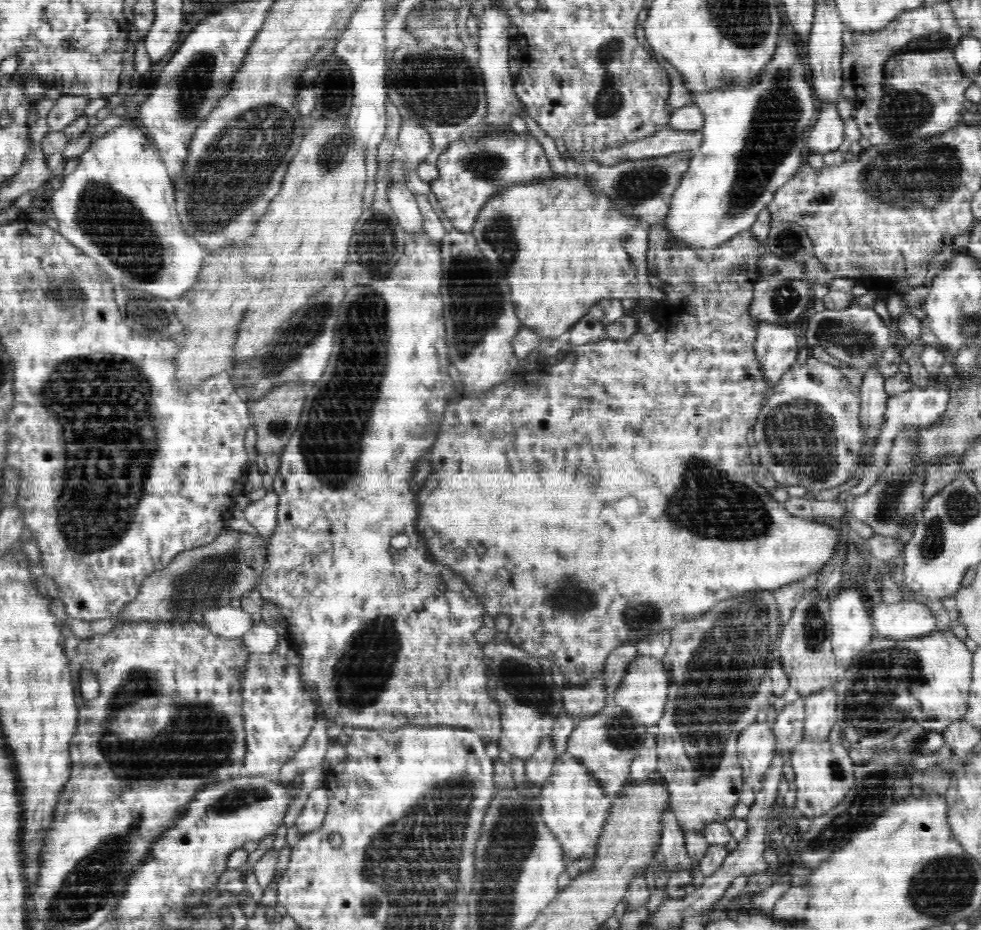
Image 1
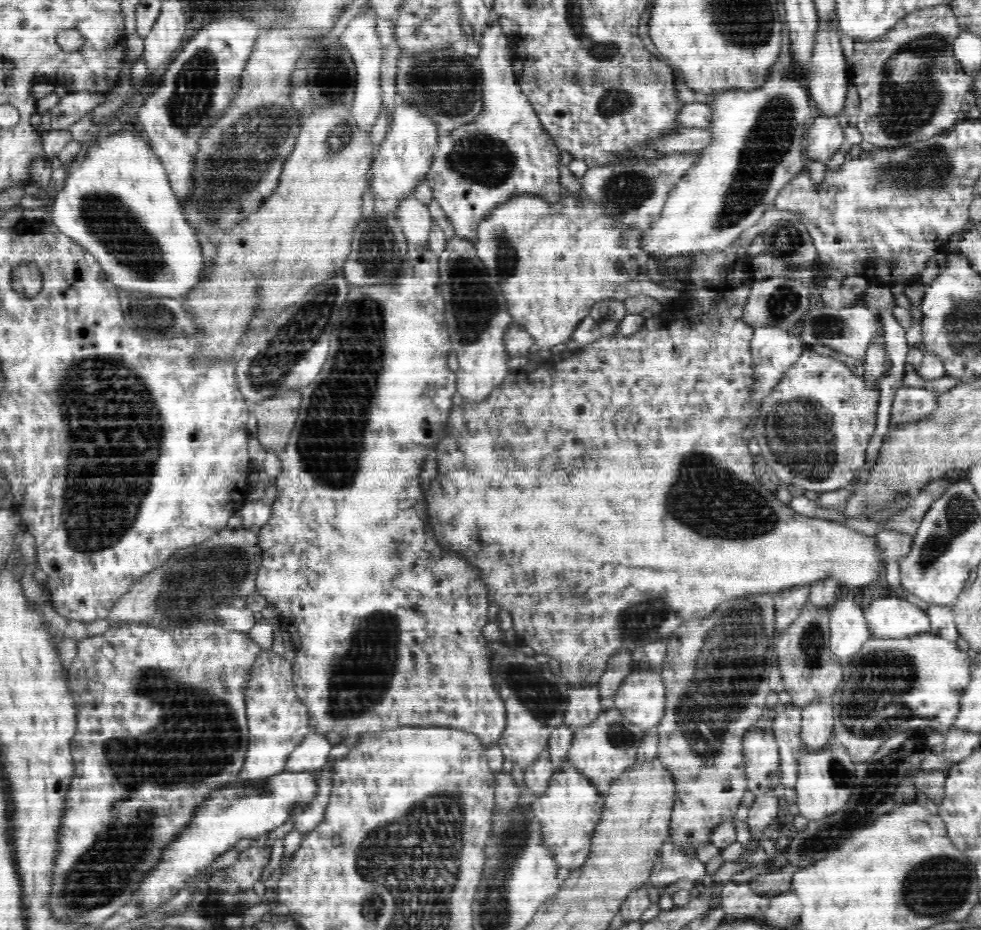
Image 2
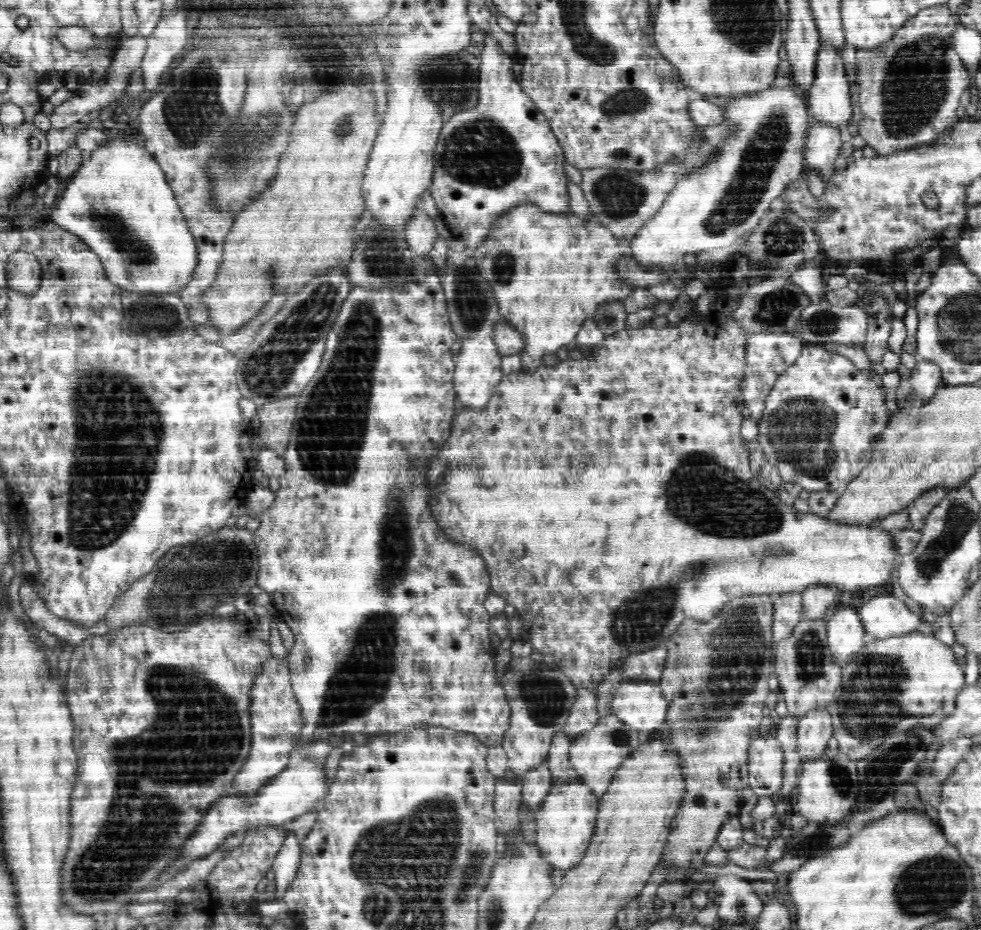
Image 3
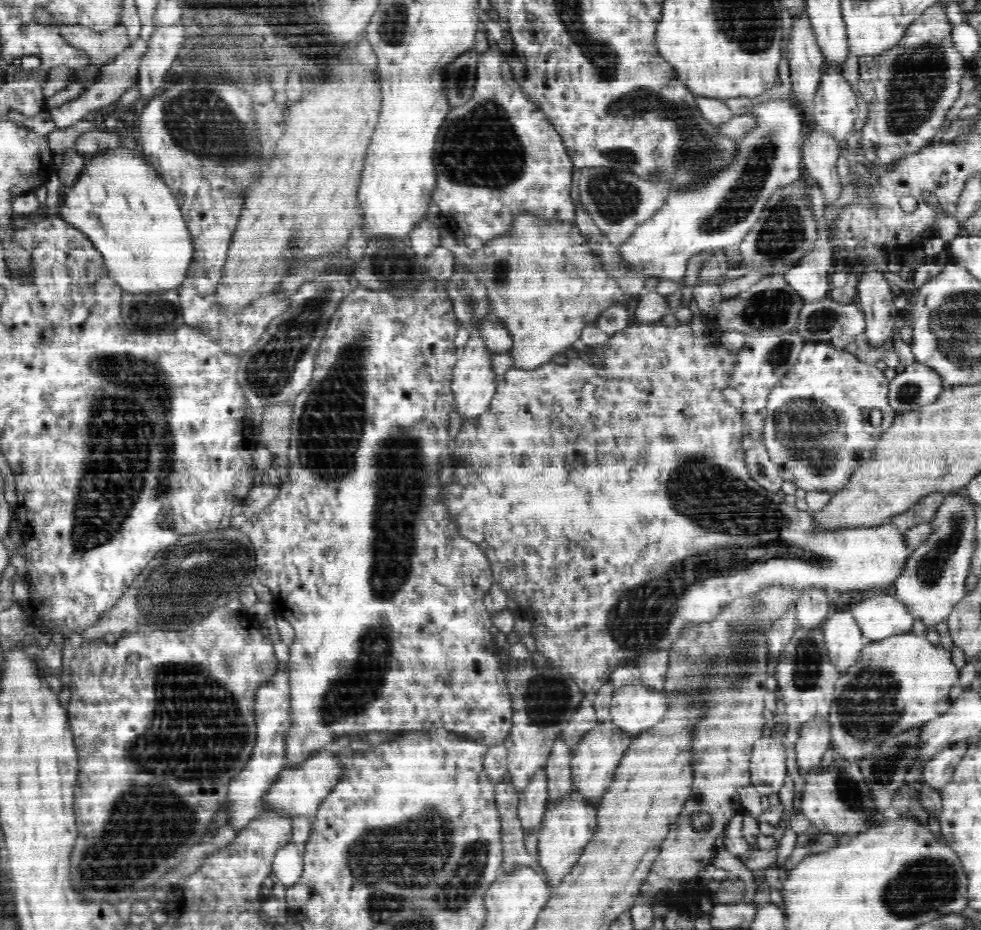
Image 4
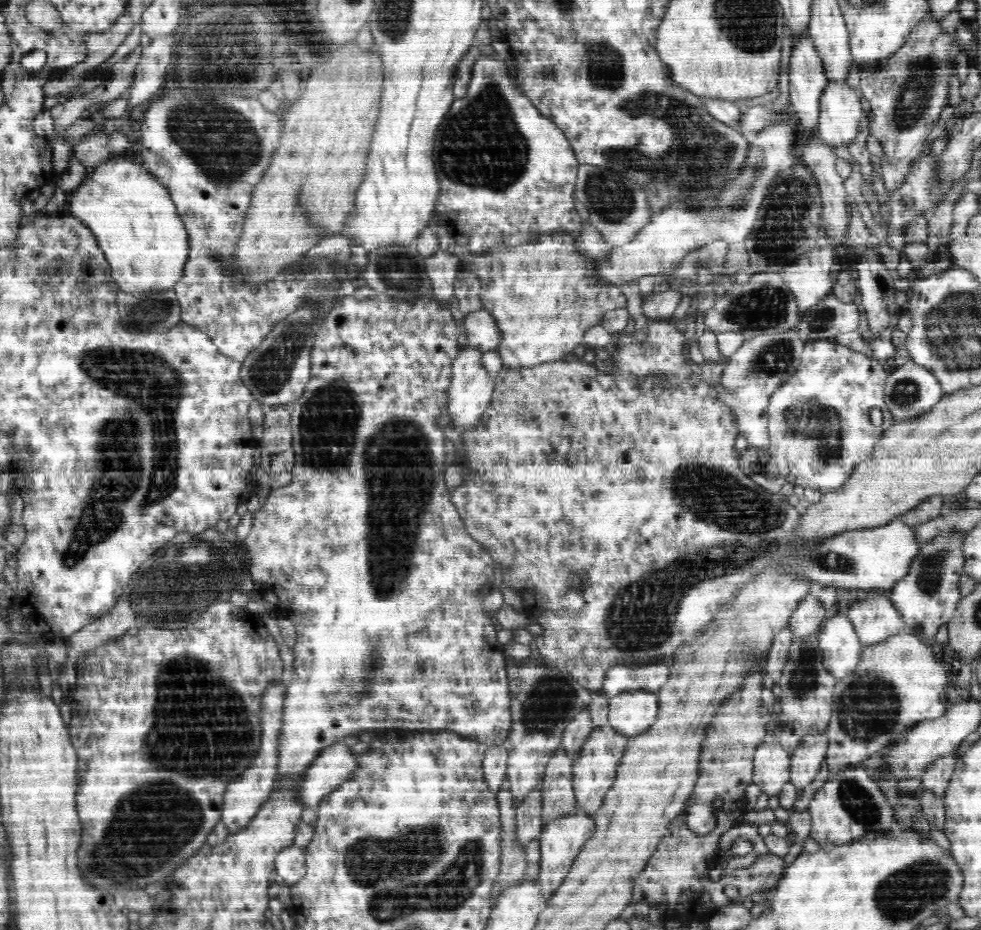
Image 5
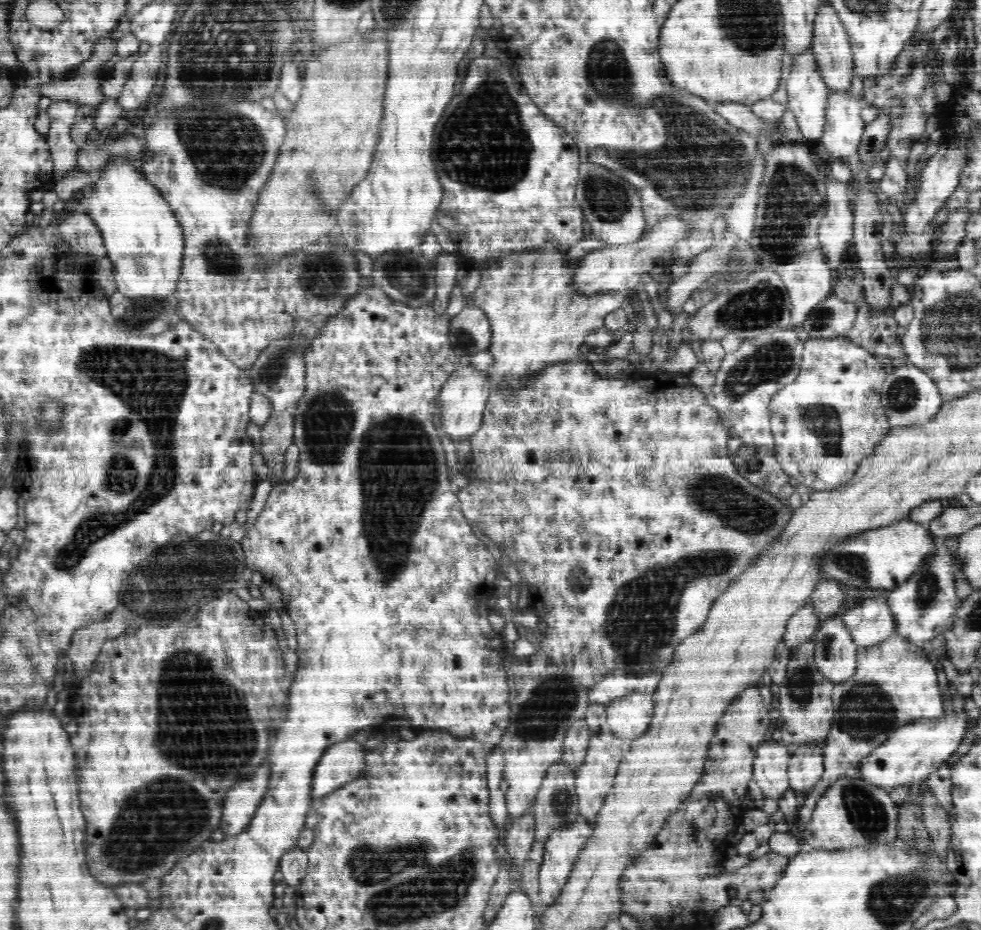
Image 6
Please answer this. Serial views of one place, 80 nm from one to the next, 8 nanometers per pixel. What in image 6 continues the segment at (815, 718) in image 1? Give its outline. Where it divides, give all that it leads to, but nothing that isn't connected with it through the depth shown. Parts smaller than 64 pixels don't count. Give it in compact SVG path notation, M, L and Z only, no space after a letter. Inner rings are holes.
M802 748L802 752L796 752L790 757L787 775L790 776L790 790L796 790L795 794L801 799L804 790L810 790L824 774L822 764L822 752L814 752L814 748Z

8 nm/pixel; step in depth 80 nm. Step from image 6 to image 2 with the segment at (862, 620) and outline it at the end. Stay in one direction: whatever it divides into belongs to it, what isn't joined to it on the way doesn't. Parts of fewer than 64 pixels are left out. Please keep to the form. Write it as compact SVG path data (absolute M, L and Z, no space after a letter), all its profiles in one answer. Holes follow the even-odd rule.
M900 597L872 600L862 612L874 637L898 638L930 633L929 614Z

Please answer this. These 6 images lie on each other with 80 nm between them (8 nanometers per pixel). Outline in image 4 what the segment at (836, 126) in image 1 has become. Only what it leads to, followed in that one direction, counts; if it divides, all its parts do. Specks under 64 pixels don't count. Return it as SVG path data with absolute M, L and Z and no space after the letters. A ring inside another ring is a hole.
M815 128L808 134L808 138L803 140L802 144L802 168L804 174L810 181L816 182L821 188L825 205L828 205L834 200L838 200L842 191L842 178L837 173L837 160L841 154L840 144L838 139L834 139L832 135L824 133L824 130Z

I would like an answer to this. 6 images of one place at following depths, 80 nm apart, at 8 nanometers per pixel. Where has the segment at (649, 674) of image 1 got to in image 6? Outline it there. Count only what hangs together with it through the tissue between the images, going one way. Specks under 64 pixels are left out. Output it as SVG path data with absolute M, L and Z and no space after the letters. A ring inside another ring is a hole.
M646 694L626 696L608 704L608 724L612 732L623 740L625 749L650 728L654 716L654 697Z

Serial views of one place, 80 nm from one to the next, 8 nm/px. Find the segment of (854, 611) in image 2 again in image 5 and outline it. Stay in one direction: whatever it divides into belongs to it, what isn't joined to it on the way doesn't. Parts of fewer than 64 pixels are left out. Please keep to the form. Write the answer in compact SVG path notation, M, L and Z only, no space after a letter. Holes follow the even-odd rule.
M846 610L828 616L816 634L822 651L822 666L836 679L853 674L860 660L863 644L860 643L854 625L846 618Z

